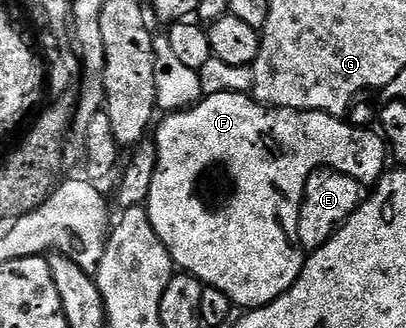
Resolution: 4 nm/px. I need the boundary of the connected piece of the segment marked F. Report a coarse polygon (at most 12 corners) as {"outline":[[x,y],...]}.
{"outline":[[245,92],[157,122],[144,206],[247,311],[300,275],[306,180],[381,132]]}

